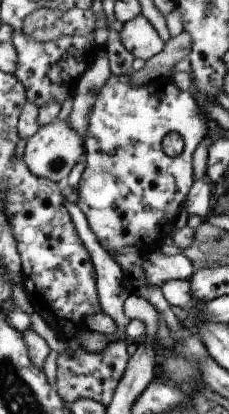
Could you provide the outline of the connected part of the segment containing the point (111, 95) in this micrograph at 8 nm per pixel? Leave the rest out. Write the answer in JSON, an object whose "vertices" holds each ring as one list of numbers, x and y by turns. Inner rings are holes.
{"vertices":[[110,74,90,107,86,119,88,127,83,139,85,164,77,187,76,205,86,217,90,231,96,235,98,245,108,255,114,255,126,245,162,243,172,233,176,215,194,181,192,156,195,147,204,141,208,127,198,111,192,92,181,91,169,77,155,79,140,87,132,87,127,80,128,75],[170,131,176,131,183,141,182,151,176,157,164,154,160,146,164,135]]}

